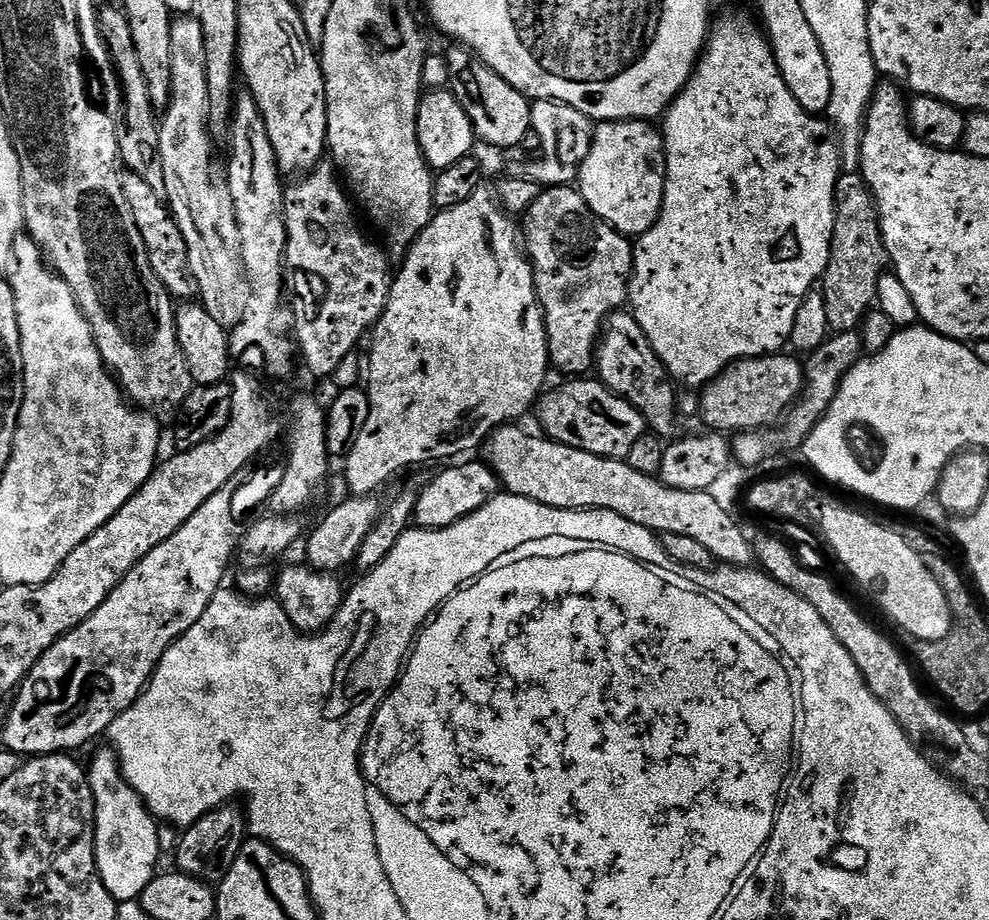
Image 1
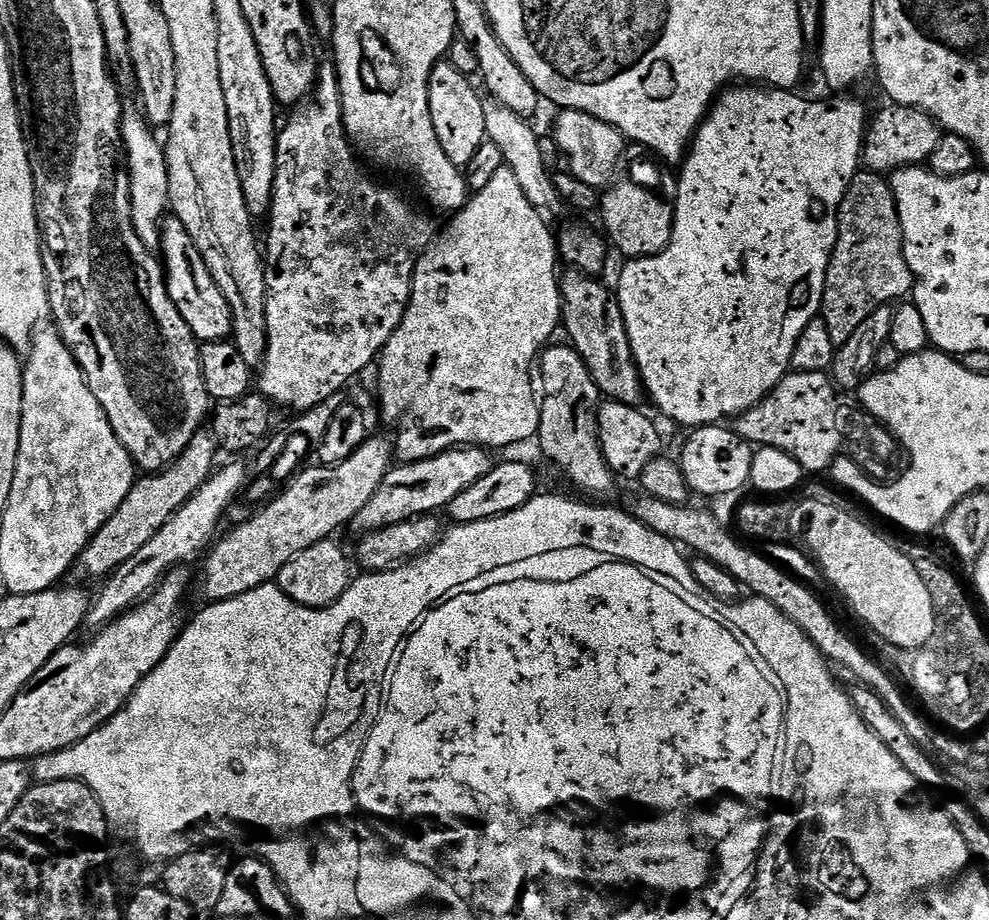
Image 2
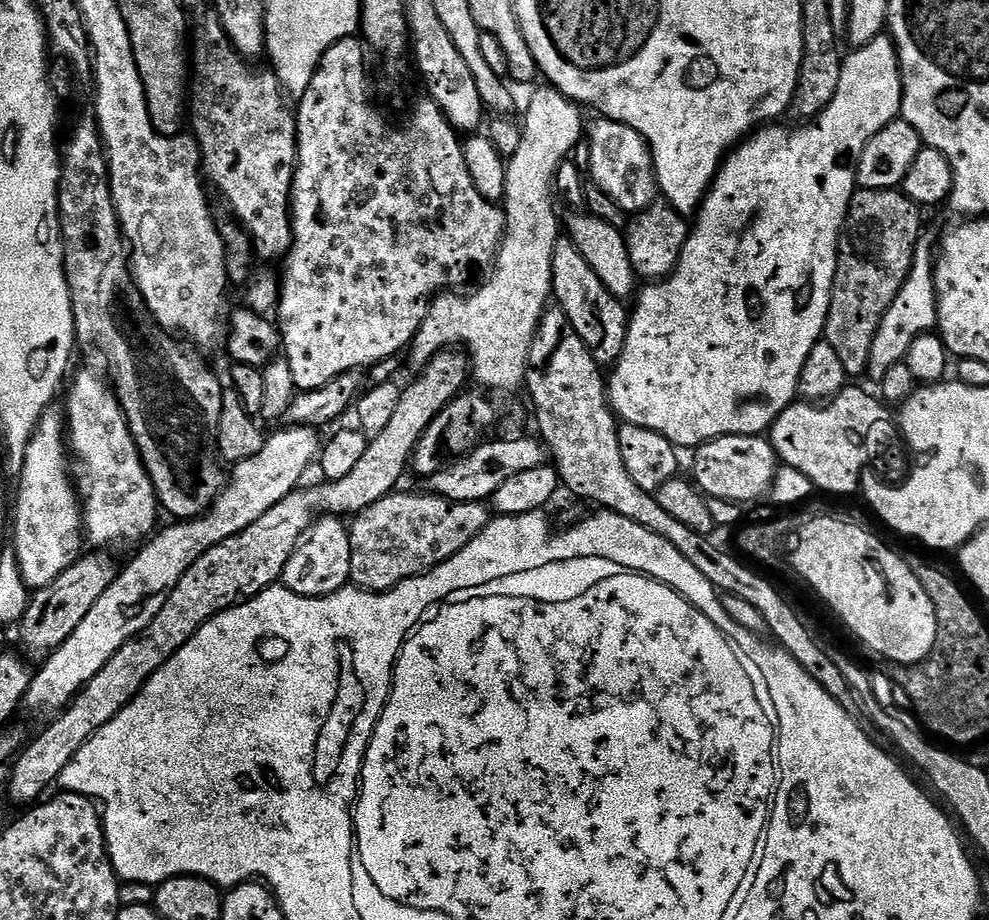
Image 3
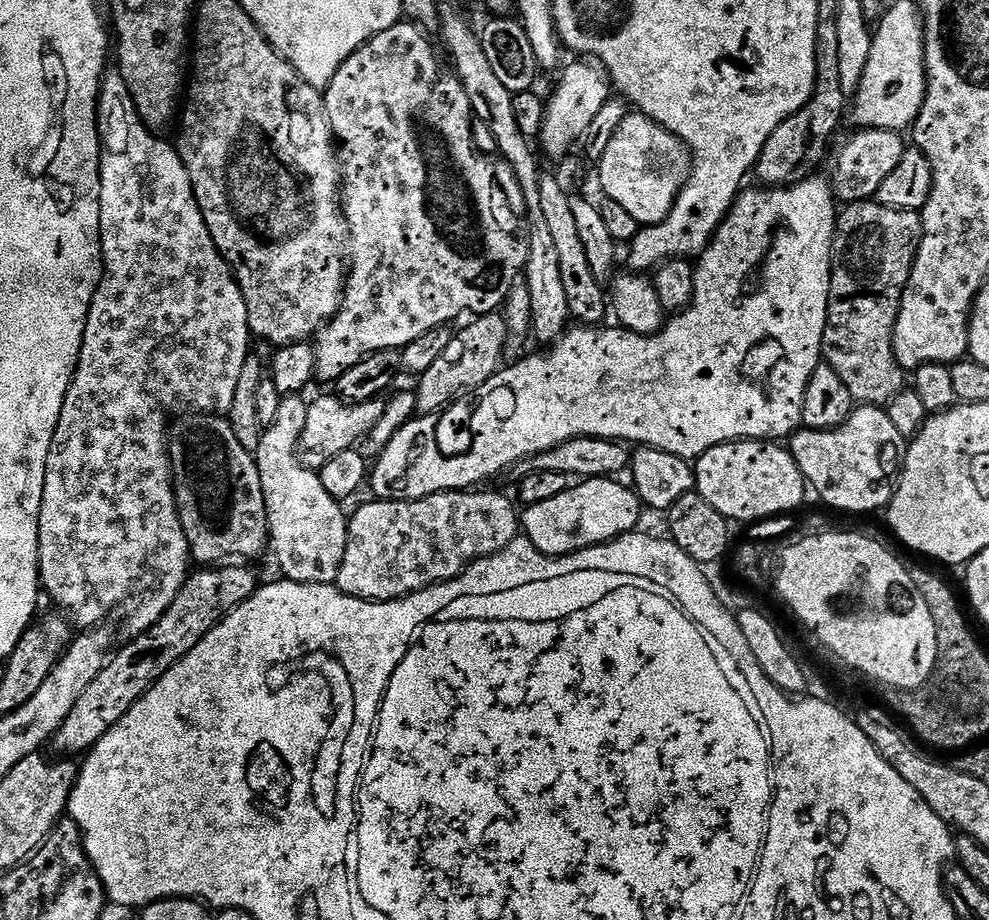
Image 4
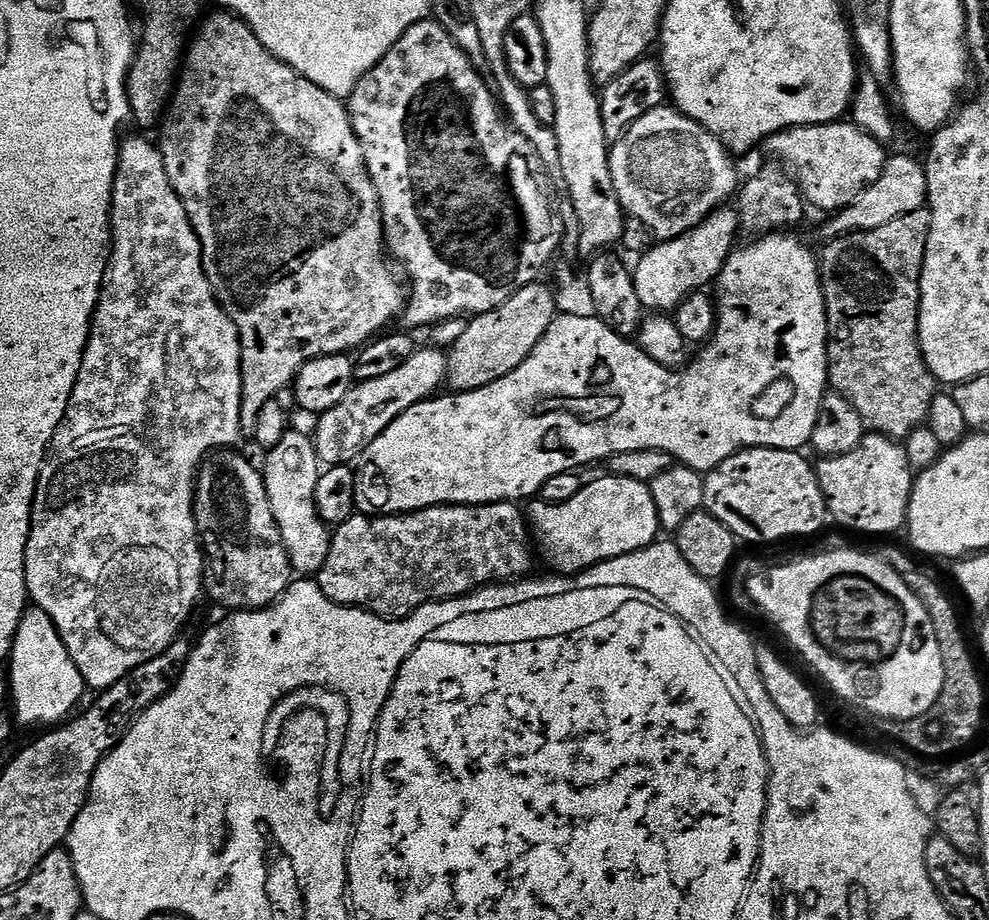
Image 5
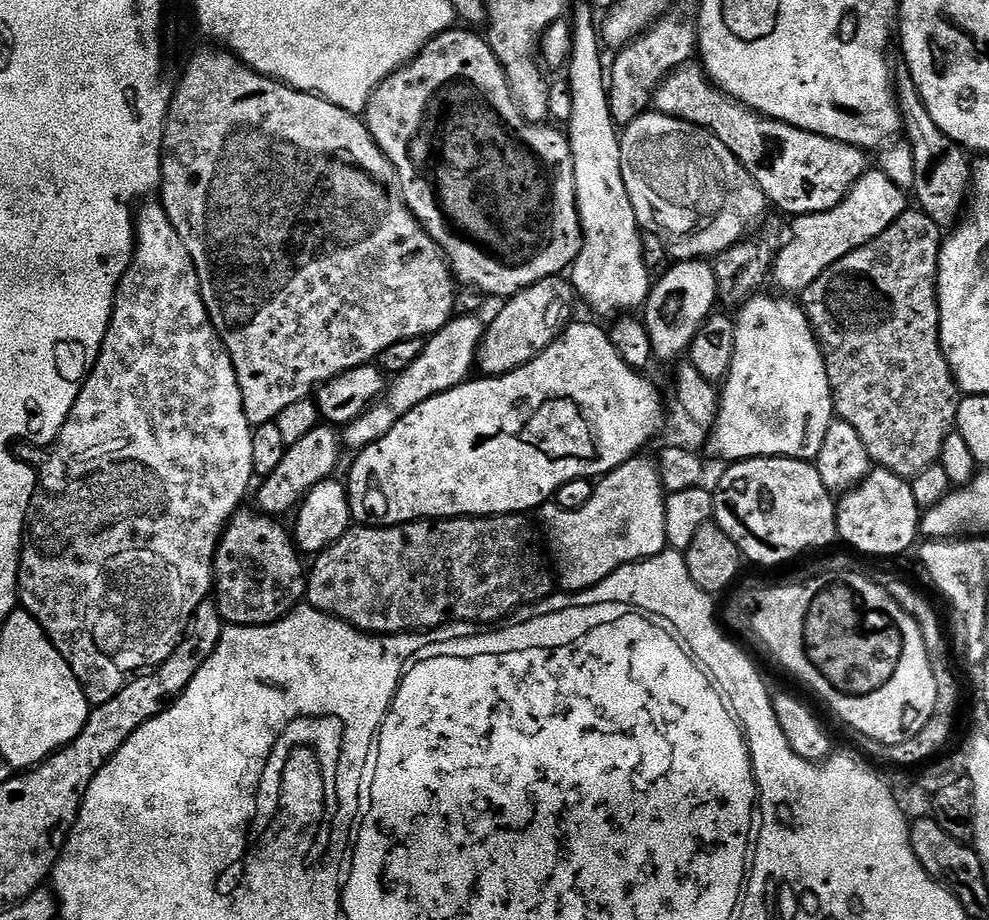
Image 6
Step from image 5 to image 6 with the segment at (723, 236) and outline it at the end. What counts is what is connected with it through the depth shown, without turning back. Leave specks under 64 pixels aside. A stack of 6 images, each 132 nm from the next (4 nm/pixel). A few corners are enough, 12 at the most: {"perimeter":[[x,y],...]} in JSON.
{"perimeter":[[681,260],[653,283],[642,321],[676,362],[717,307],[716,270]]}

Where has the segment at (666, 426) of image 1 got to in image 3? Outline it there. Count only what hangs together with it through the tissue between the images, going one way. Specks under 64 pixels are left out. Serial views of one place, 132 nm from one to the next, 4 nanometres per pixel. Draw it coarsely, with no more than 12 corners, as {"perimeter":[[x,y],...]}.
{"perimeter":[[568,238],[552,296],[596,363],[615,365],[629,309]]}

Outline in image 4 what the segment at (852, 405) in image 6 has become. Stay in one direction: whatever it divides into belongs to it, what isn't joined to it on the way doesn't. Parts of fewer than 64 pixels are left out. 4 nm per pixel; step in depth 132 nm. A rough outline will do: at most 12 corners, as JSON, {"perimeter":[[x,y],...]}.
{"perimeter":[[836,217],[823,359],[857,405],[906,388],[894,354],[924,221]]}

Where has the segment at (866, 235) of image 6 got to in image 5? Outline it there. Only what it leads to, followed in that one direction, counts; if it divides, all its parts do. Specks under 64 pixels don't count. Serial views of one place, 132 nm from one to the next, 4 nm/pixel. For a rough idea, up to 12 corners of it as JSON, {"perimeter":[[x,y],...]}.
{"perimeter":[[889,155],[831,217],[828,238],[878,230],[928,203],[923,163]]}

